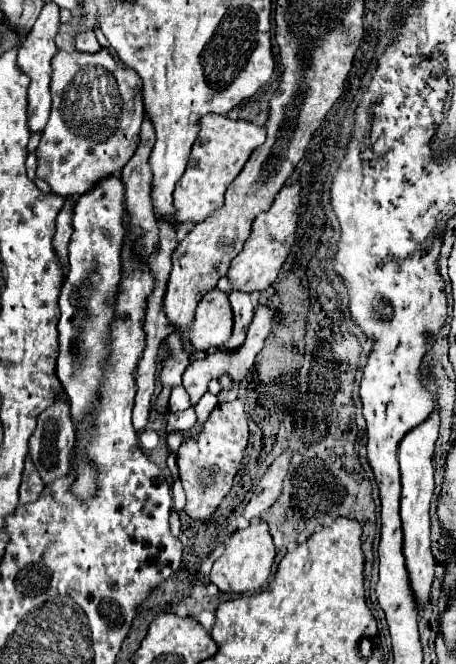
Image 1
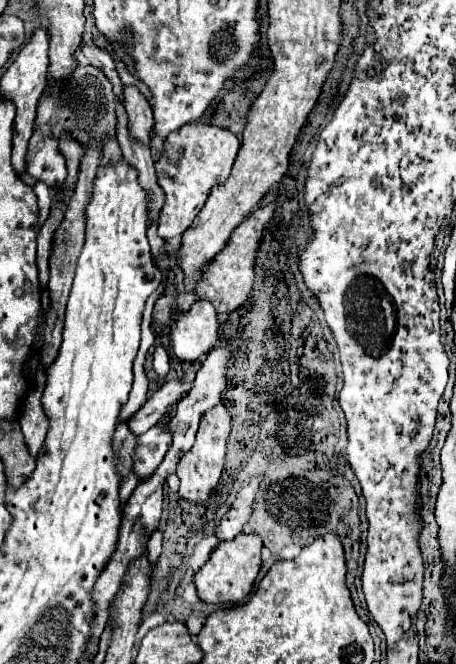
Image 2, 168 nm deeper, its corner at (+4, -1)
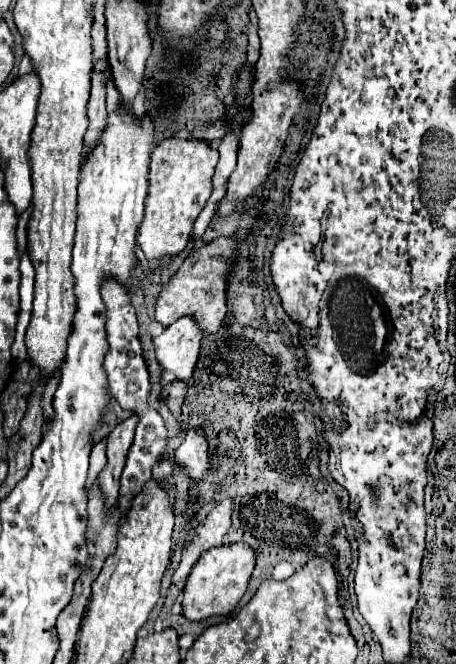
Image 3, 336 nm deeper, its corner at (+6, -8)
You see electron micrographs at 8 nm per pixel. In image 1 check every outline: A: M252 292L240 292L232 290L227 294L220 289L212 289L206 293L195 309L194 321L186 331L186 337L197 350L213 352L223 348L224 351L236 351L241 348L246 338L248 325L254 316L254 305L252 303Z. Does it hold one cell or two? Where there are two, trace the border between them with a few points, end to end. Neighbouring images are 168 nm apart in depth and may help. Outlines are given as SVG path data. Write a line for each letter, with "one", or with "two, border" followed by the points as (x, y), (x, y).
A: two, border (229, 294), (228, 299), (232, 311), (233, 327), (223, 347)

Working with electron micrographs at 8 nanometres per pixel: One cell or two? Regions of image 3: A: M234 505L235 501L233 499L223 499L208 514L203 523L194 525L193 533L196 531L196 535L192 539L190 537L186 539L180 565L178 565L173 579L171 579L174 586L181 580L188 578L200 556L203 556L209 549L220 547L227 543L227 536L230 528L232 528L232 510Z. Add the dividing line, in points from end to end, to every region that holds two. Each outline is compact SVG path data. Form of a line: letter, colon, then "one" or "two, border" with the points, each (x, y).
A: one

